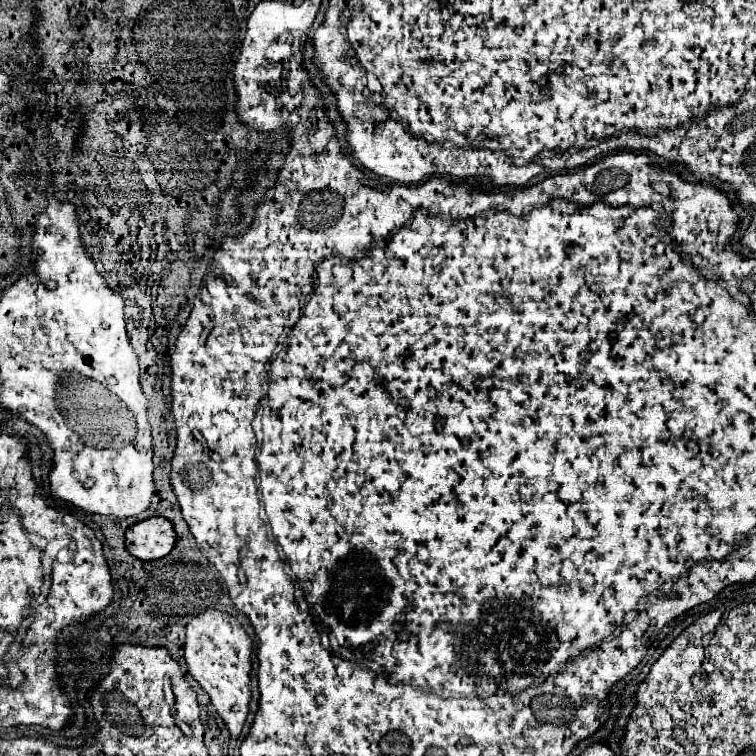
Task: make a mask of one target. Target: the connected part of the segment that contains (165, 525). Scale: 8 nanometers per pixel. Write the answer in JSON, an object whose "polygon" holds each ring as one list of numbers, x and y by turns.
{"polygon":[[151,516,145,518,125,532,127,552,139,560,157,560,167,556,175,544,175,532,167,518]]}

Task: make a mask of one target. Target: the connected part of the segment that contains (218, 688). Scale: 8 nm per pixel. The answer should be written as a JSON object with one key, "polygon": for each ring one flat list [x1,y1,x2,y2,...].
{"polygon":[[205,610,191,618,185,626,185,662,189,674,209,694,211,704,223,718,231,740,235,742,243,730,249,712,249,672,251,672,251,638,239,626,239,622,221,610]]}

